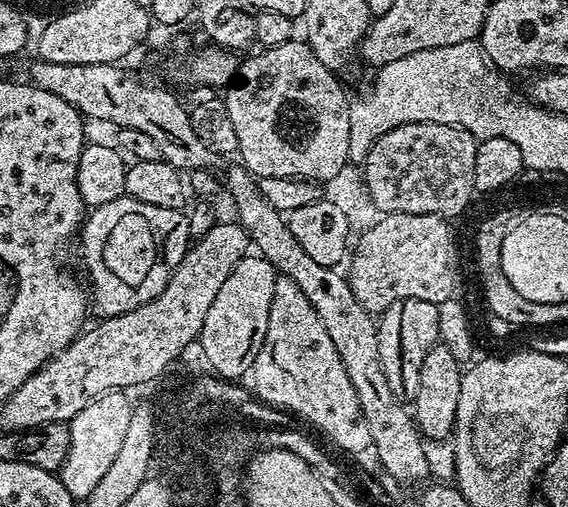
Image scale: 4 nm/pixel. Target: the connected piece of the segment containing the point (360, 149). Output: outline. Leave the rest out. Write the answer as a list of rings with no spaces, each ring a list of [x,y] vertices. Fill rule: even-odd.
[[[479,41],[463,42],[462,44],[446,44],[446,48],[426,48],[426,52],[414,52],[410,56],[402,56],[402,60],[394,60],[394,64],[386,64],[375,71],[376,79],[372,82],[372,91],[364,94],[360,99],[353,101],[348,107],[350,112],[350,158],[353,163],[363,163],[365,156],[370,152],[370,148],[378,138],[381,138],[386,132],[390,132],[395,126],[401,126],[407,122],[433,122],[434,124],[454,124],[461,126],[476,137],[477,143],[495,138],[505,138],[513,144],[518,144],[524,140],[524,118],[530,118],[530,108],[536,107],[536,103],[531,100],[512,98],[512,90],[508,87],[509,79],[501,71],[497,70],[491,62],[488,61],[484,51],[480,49]]]

